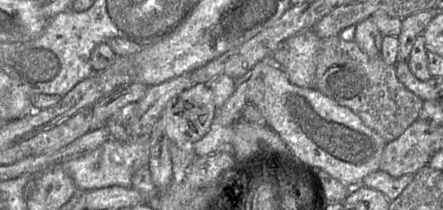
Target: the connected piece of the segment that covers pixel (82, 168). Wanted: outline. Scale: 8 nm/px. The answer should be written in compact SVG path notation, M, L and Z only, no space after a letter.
M140 137L125 143L108 140L91 152L62 163L64 171L73 179L77 190L87 191L110 186L132 186L133 174L149 165L150 137Z

